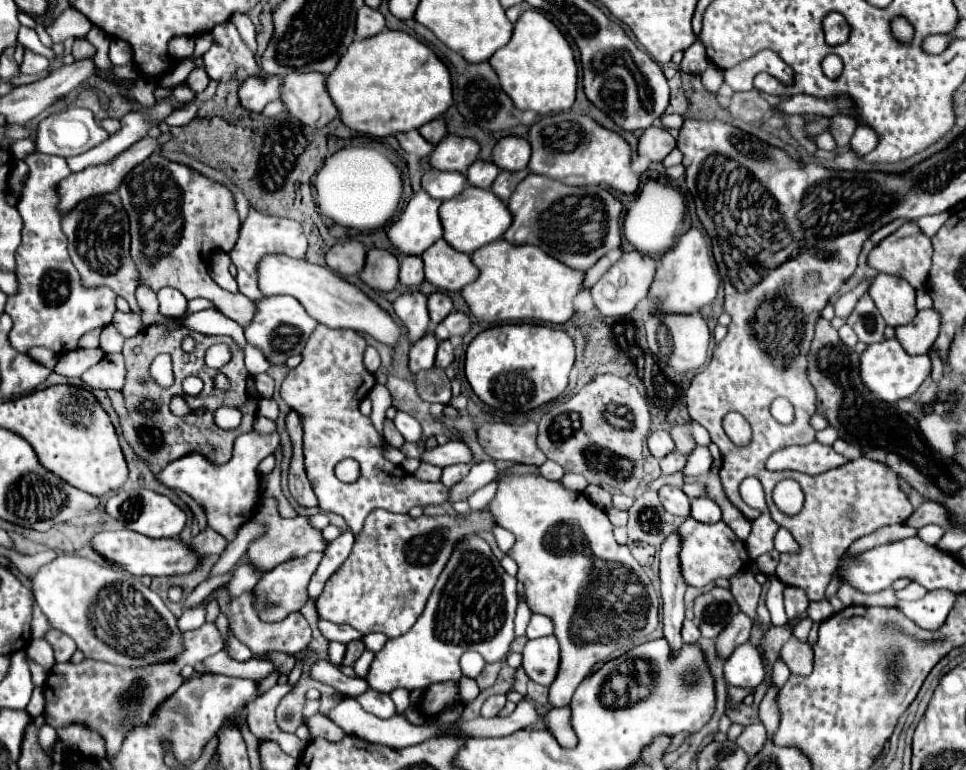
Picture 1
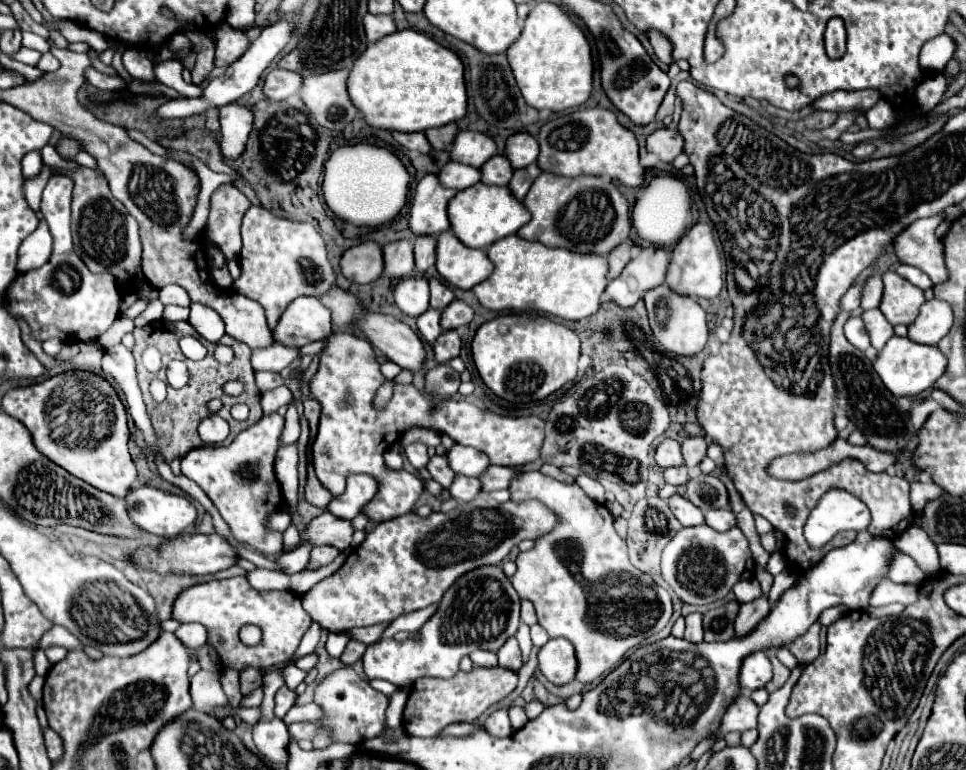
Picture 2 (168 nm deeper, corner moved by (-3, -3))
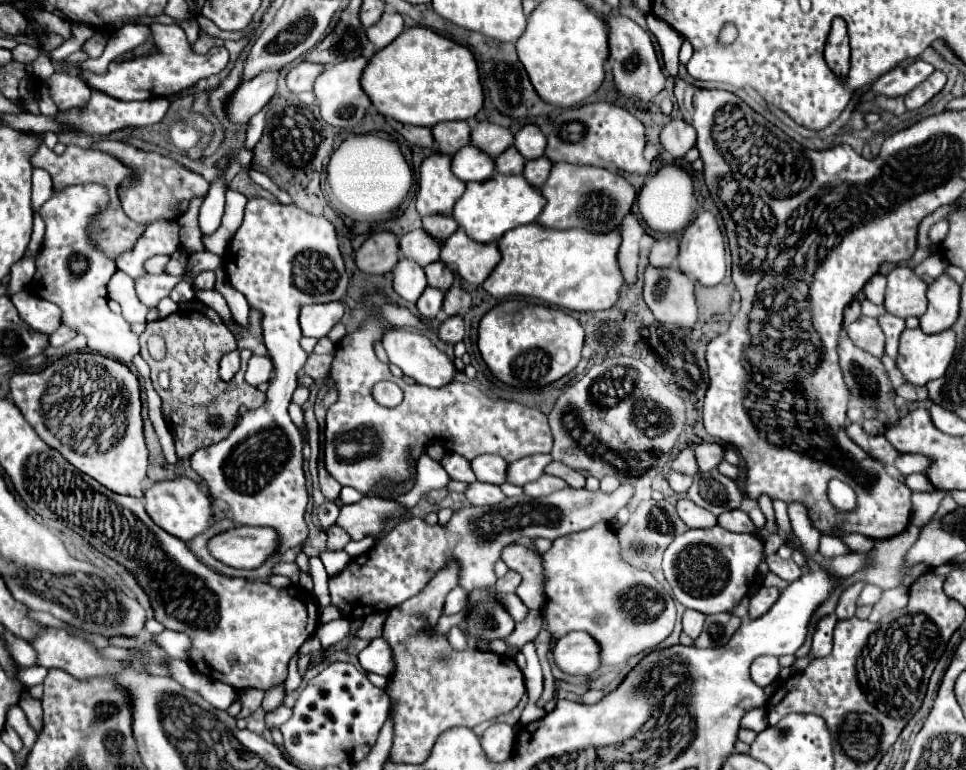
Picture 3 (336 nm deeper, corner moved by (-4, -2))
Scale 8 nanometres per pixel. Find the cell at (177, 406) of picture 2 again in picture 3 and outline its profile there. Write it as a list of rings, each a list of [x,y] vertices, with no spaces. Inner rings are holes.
[[[177,310],[175,314],[163,318],[163,320],[147,322],[145,332],[139,336],[139,344],[141,344],[143,340],[147,340],[151,334],[161,334],[161,336],[165,338],[165,344],[167,344],[167,342],[185,342],[185,358],[183,358],[183,356],[181,356],[181,358],[179,358],[179,356],[173,358],[173,352],[169,352],[171,358],[165,356],[165,360],[161,360],[161,362],[157,362],[157,360],[151,362],[151,360],[153,360],[151,356],[149,356],[149,360],[147,360],[147,364],[149,364],[149,368],[151,368],[151,380],[157,380],[159,370],[167,370],[167,372],[171,374],[171,386],[169,386],[167,390],[159,388],[157,394],[159,394],[161,400],[163,400],[165,412],[169,412],[169,414],[167,414],[167,422],[169,422],[169,430],[171,430],[171,434],[173,434],[173,438],[175,438],[177,454],[187,454],[187,458],[189,458],[189,456],[193,456],[195,450],[207,448],[207,446],[223,440],[223,438],[231,432],[231,426],[235,424],[237,408],[239,408],[239,406],[259,408],[259,406],[265,404],[265,394],[259,392],[255,386],[247,384],[245,378],[243,378],[243,376],[245,376],[245,370],[247,370],[247,362],[249,362],[249,358],[251,358],[251,352],[249,352],[249,350],[241,350],[241,370],[237,372],[237,376],[235,376],[231,382],[223,382],[223,380],[219,378],[219,360],[223,358],[223,354],[227,354],[227,352],[231,352],[231,350],[237,350],[237,342],[235,342],[235,338],[233,338],[231,330],[229,330],[223,322],[221,322],[221,324],[213,324],[205,314],[201,314],[201,312],[197,312],[197,310]],[[181,324],[183,324],[183,326],[181,326]],[[181,330],[183,330],[183,334],[181,334]],[[153,364],[155,364],[155,366],[153,366]],[[205,380],[211,380],[211,384],[201,384],[201,382],[205,382]],[[213,382],[215,382],[215,384],[213,384]],[[213,418],[219,418],[221,424],[213,424]]]

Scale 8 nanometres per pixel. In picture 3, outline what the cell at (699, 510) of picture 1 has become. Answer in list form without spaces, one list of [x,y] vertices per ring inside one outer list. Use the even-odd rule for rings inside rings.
[[[743,510],[723,512],[719,516],[719,526],[729,532],[755,532],[755,526],[753,526],[749,514],[745,514]]]

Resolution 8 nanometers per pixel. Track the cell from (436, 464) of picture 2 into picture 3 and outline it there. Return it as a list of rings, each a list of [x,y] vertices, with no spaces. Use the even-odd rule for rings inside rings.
[[[445,454],[445,458],[443,458],[441,464],[451,474],[453,480],[463,480],[463,482],[475,482],[477,480],[475,474],[473,474],[473,470],[471,470],[471,462],[465,460],[459,454]]]

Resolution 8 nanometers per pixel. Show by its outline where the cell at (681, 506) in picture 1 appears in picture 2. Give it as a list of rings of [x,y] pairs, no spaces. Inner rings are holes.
[[[672,495],[668,499],[668,505],[672,509],[672,513],[676,515],[676,519],[680,519],[680,523],[686,527],[692,527],[692,525],[702,525],[704,523],[704,513],[694,505],[690,503],[684,495]]]

